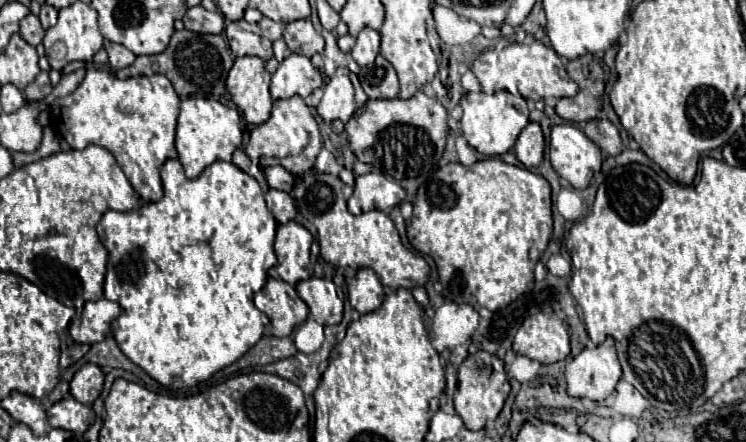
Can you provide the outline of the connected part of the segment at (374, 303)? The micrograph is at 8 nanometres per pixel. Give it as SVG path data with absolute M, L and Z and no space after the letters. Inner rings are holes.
M360 268L354 278L348 280L348 298L354 310L360 314L374 312L382 306L384 286L372 268Z

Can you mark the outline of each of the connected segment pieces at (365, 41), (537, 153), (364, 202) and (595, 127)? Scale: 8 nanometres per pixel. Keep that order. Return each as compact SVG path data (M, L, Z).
M364 28L356 36L356 44L354 44L350 54L360 66L370 66L370 64L374 64L374 58L378 56L378 52L380 52L380 34L378 34L378 30Z
M530 122L516 140L516 156L526 168L540 166L544 158L544 134L538 122Z
M370 172L356 178L353 194L348 199L348 210L359 215L372 209L390 210L402 204L406 190L399 181L384 172Z
M594 118L594 120L590 120L586 124L584 132L608 156L618 156L624 150L624 144L622 144L618 128L610 120L606 120L606 118Z

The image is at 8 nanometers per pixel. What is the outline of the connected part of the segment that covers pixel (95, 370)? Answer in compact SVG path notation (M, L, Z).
M84 364L70 382L70 394L82 402L92 405L92 402L100 396L104 384L104 374L96 364Z

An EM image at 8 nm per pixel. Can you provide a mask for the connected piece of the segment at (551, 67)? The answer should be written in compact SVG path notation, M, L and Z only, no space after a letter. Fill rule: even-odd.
M542 42L510 44L508 48L502 48L502 50L490 48L474 60L472 72L480 80L481 89L486 94L507 90L514 95L521 95L538 102L538 100L544 100L548 96L564 98L564 96L574 96L578 92L576 82L568 78L566 68L560 62L558 54L550 46L544 46Z

